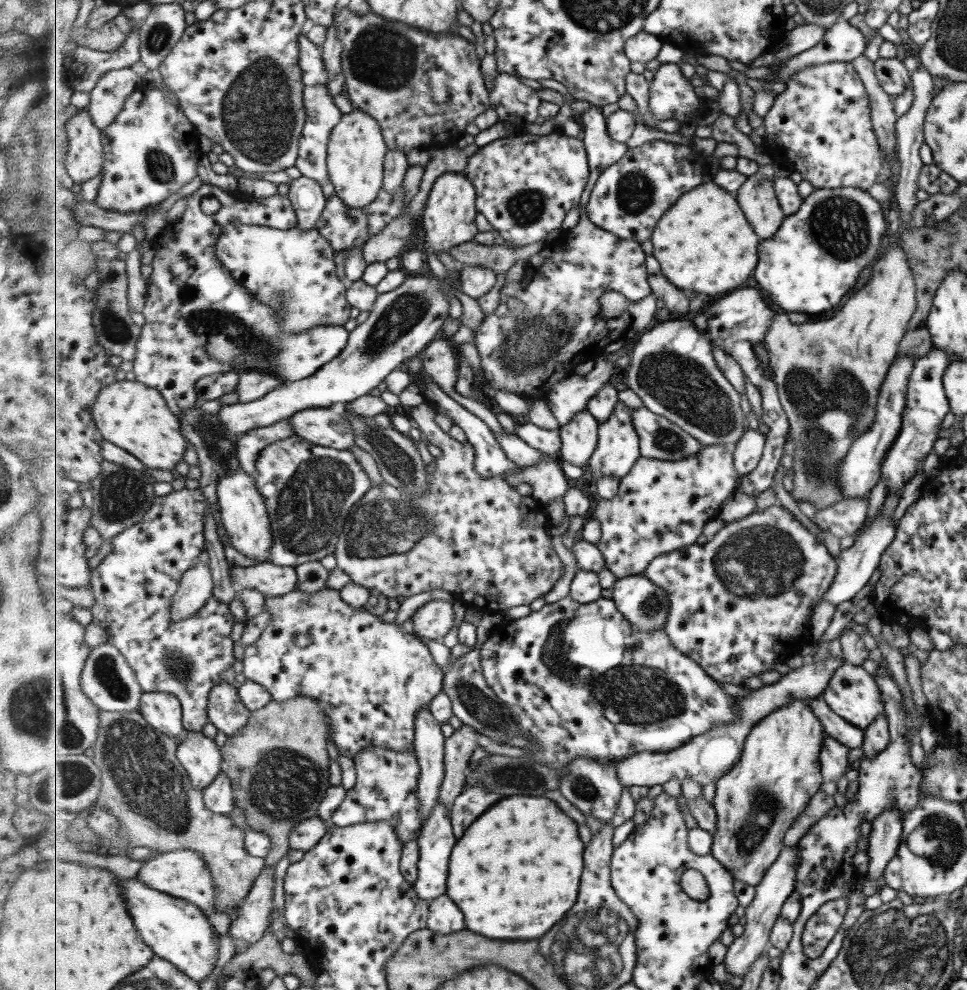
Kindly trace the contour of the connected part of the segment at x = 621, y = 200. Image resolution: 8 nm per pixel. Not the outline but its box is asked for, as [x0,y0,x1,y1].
[588,140,714,240]

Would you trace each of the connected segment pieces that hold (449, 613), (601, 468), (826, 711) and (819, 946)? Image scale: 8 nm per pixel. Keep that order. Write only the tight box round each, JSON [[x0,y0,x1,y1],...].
[[412,600,456,640],[589,402,642,483],[809,695,863,749],[803,898,847,958]]

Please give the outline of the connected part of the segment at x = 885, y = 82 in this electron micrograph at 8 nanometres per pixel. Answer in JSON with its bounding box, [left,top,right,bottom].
[872,56,910,96]

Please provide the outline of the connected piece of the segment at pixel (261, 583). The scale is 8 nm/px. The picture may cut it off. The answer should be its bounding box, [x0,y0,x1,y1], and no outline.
[230,561,298,598]

